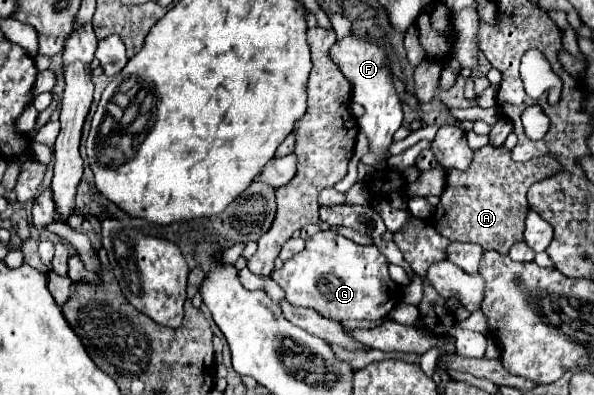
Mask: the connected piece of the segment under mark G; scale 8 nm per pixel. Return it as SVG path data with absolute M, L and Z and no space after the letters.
M329 229L309 237L301 253L273 271L273 279L285 291L285 299L291 305L311 307L327 319L381 319L387 317L403 297L401 287L389 277L387 265L387 257L379 253L375 245L357 245L335 229Z

